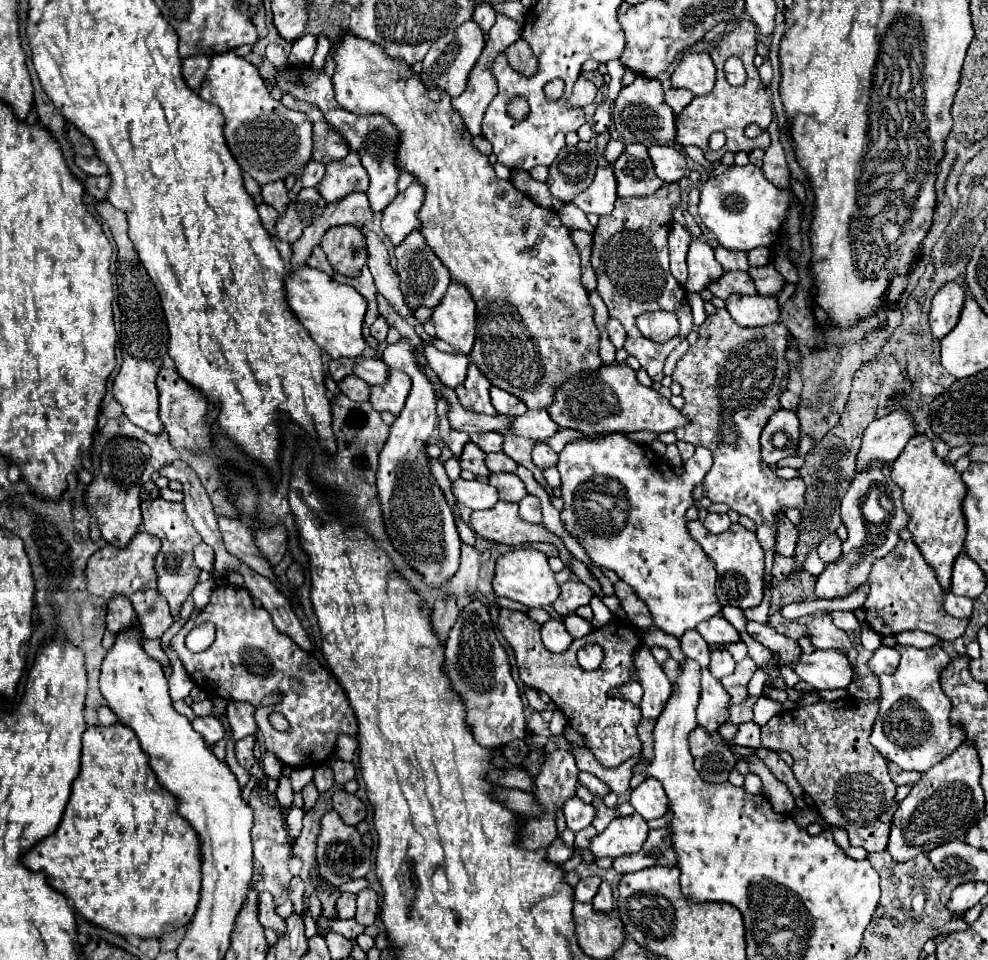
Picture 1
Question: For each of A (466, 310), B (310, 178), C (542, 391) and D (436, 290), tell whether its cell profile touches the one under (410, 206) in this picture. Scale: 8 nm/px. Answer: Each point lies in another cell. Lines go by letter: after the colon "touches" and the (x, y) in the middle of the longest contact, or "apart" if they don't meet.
A: apart
B: apart
C: touches (421, 203)
D: touches (407, 235)

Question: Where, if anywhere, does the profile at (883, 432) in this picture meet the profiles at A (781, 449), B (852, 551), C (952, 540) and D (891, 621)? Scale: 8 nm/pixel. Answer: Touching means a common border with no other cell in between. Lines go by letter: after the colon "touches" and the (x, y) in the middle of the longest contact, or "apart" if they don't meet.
A: apart
B: touches (881, 463)
C: touches (902, 450)
D: apart

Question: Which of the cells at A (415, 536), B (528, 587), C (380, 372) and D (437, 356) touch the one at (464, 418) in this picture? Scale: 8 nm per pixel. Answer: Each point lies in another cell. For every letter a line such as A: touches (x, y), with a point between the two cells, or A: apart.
A: touches (425, 373)
B: apart
C: apart
D: touches (436, 372)

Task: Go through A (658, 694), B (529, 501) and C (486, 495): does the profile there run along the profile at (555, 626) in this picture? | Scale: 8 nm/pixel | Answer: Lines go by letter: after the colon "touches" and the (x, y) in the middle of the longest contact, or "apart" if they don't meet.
A: apart
B: apart
C: apart

